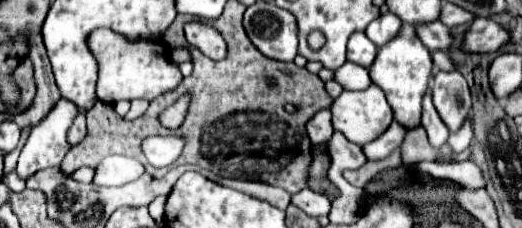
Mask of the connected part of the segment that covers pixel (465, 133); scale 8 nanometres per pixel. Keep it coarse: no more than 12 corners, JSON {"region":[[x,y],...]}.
{"region":[[466,121],[458,133],[450,135],[448,145],[454,153],[472,141],[472,127]]}

